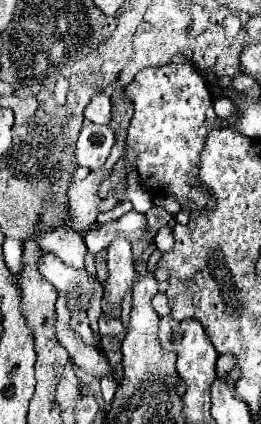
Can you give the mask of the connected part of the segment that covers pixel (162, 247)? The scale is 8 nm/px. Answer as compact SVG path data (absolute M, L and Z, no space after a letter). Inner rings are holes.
M171 227L159 229L159 233L155 235L155 243L157 243L157 249L159 249L161 253L167 253L167 251L173 247L173 233L171 233Z

